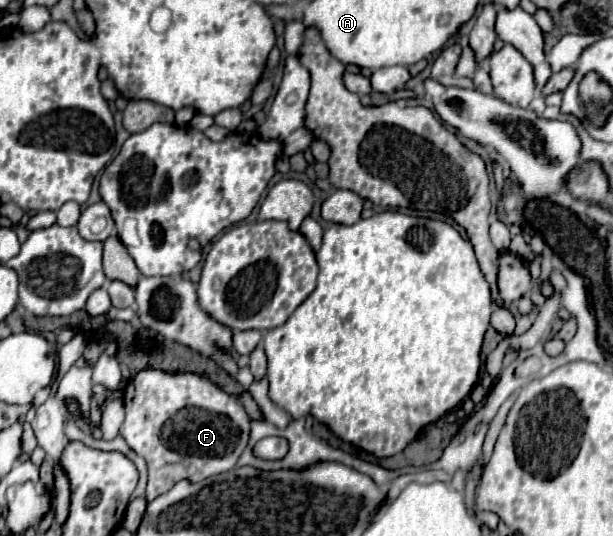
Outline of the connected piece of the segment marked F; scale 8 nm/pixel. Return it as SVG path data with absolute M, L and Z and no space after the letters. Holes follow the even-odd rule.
M158 369L140 371L128 381L122 401L126 417L120 427L120 435L148 463L148 501L166 493L180 479L196 483L212 473L234 467L248 443L250 417L238 399L194 373L170 375ZM194 407L200 409L200 415L196 415Z

